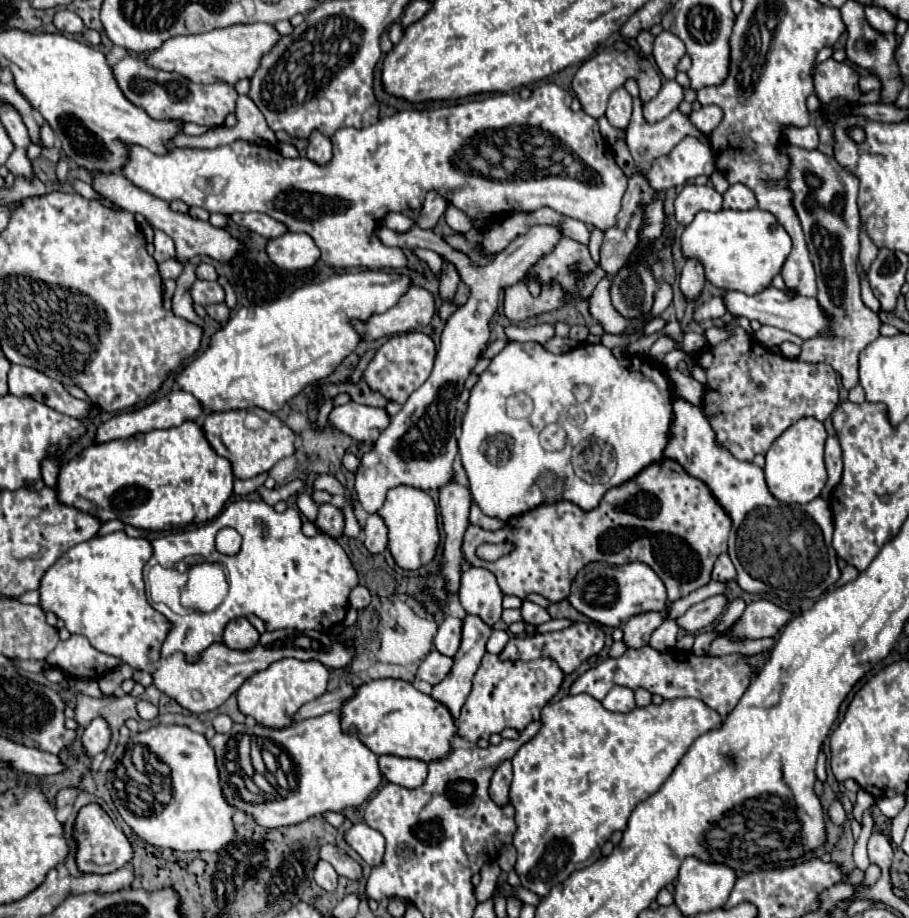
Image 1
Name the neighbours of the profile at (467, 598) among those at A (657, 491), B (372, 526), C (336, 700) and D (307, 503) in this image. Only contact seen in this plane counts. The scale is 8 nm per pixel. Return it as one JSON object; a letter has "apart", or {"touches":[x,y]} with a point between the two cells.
{"A":{"touches":[491,573]},"B":"apart","C":"apart","D":"apart"}

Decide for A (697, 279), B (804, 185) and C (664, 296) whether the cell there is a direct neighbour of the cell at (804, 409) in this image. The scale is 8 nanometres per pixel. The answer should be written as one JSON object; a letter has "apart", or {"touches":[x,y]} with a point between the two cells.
{"A":"apart","B":{"touches":[823,363]},"C":"apart"}

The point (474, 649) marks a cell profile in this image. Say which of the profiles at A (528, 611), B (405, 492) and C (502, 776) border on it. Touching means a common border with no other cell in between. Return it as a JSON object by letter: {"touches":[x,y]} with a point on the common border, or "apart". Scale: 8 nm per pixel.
{"A":"apart","B":"apart","C":"apart"}

